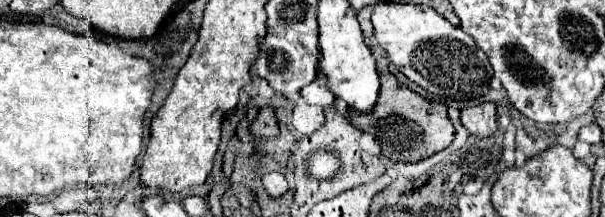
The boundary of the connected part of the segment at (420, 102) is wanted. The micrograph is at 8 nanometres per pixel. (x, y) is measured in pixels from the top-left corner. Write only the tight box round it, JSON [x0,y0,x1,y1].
[347,46,455,162]

